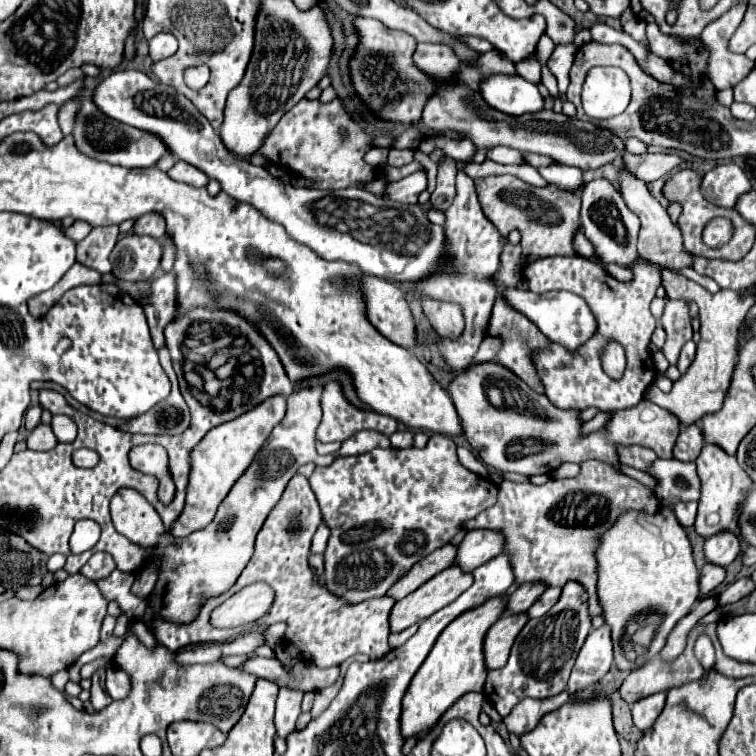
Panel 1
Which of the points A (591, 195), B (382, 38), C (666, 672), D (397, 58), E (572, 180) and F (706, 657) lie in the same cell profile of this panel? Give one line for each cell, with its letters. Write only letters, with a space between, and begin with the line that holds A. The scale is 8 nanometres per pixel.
A
B D
C
E
F

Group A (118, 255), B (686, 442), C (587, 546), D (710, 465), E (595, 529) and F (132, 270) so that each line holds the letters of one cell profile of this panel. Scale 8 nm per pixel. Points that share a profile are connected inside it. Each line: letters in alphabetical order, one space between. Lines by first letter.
A F
B
C E
D

